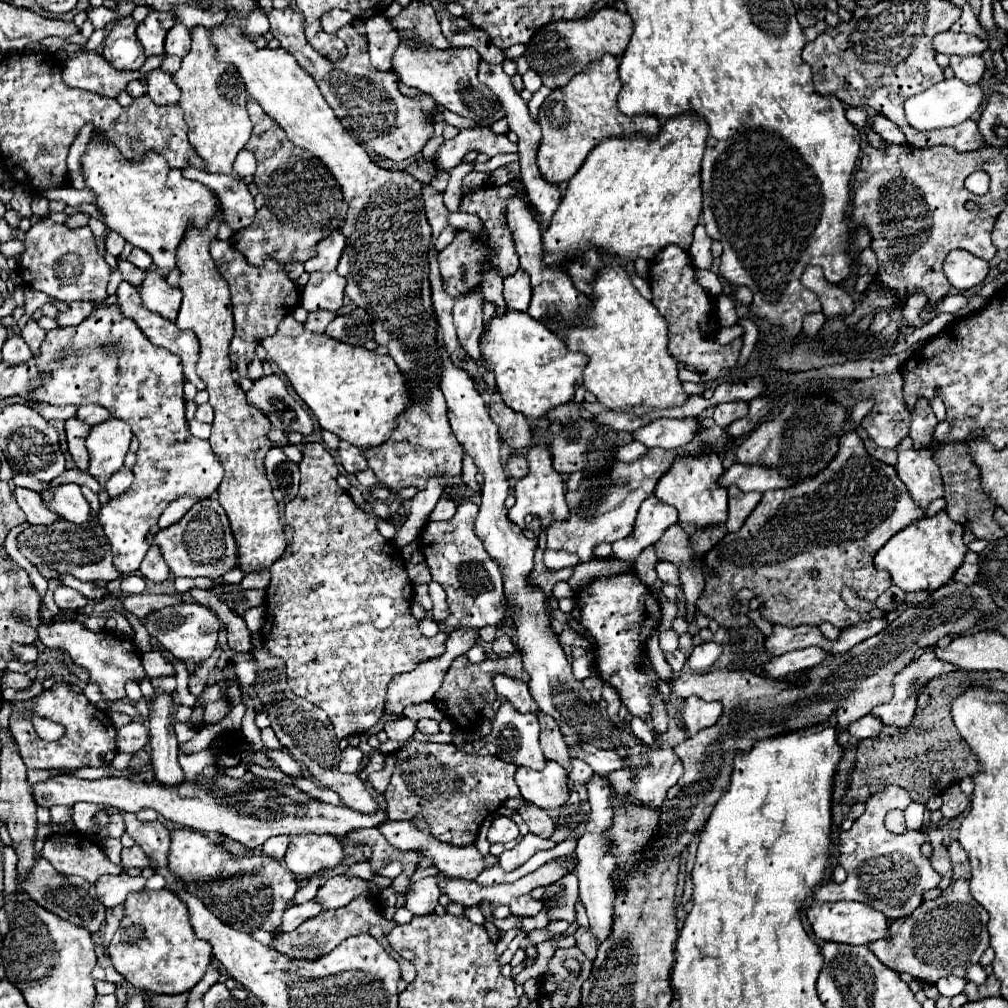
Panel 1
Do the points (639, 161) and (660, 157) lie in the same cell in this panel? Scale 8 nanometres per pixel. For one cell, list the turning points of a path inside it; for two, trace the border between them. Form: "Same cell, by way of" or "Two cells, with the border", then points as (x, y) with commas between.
Same cell, by way of (647, 166), (656, 168)

